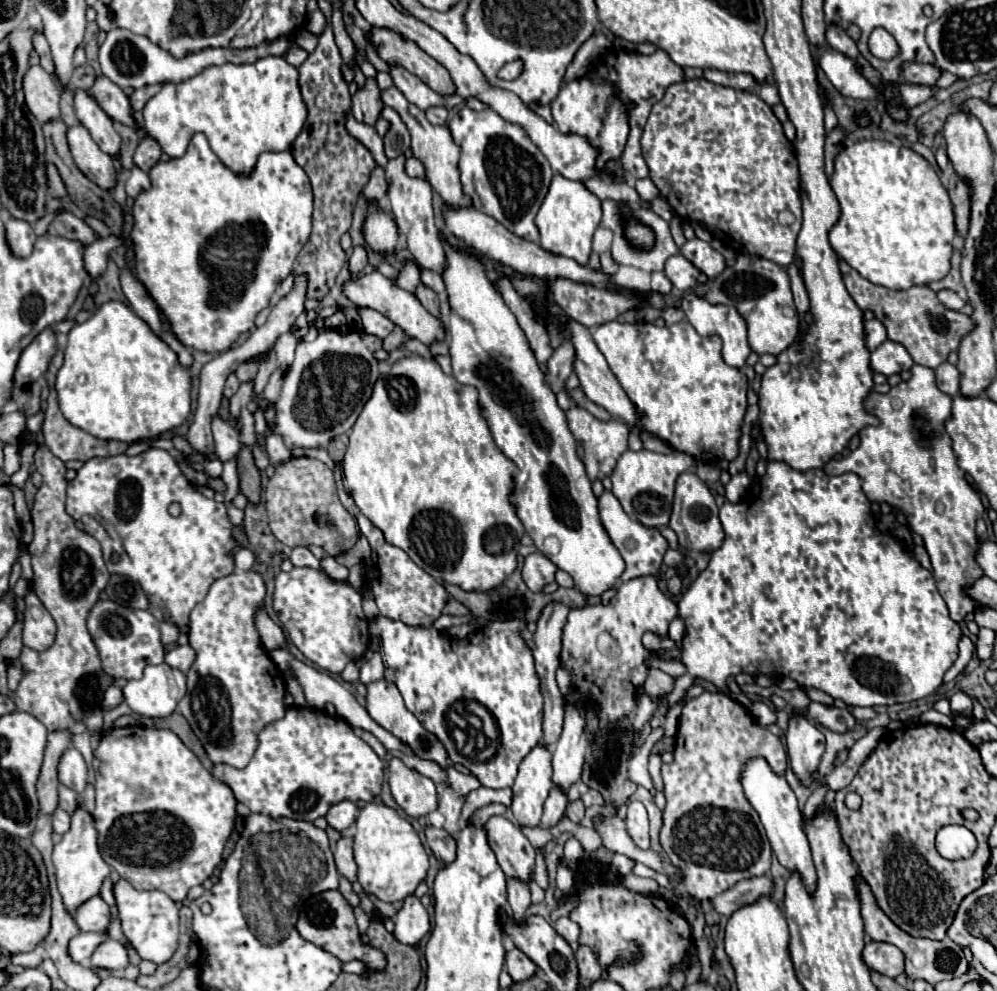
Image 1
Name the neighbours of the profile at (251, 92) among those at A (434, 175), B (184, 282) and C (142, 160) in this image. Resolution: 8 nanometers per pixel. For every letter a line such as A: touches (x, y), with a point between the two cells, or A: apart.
A: apart
B: touches (220, 158)
C: touches (156, 141)

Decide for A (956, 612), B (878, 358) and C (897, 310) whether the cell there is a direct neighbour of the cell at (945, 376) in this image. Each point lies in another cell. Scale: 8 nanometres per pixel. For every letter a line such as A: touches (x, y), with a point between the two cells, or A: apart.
A: touches (939, 388)
B: apart
C: touches (940, 364)

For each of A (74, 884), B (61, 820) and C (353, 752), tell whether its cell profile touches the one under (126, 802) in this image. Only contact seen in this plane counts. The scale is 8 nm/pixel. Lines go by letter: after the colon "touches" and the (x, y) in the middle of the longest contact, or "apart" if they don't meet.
A: touches (98, 845)
B: apart
C: touches (224, 784)

